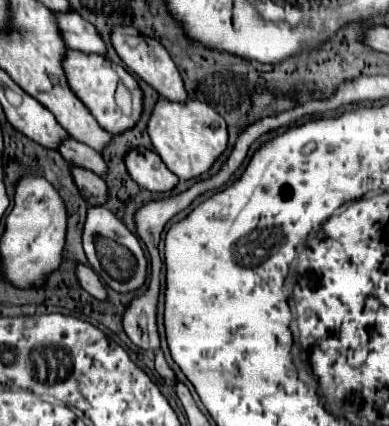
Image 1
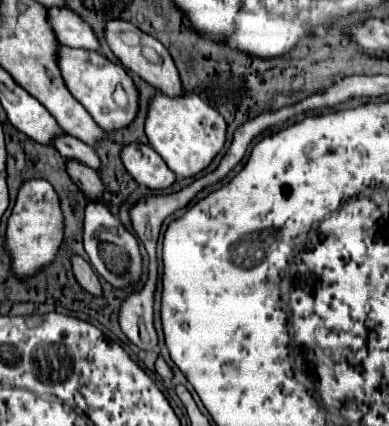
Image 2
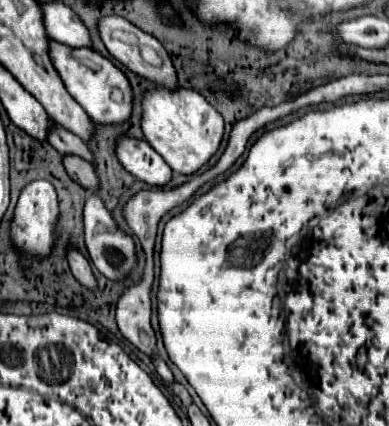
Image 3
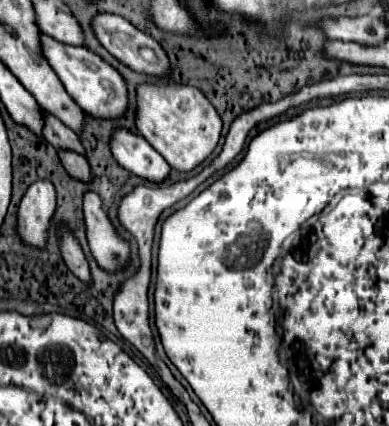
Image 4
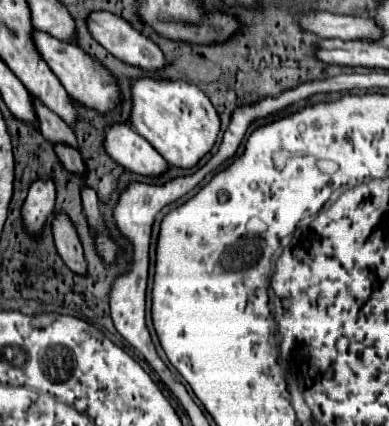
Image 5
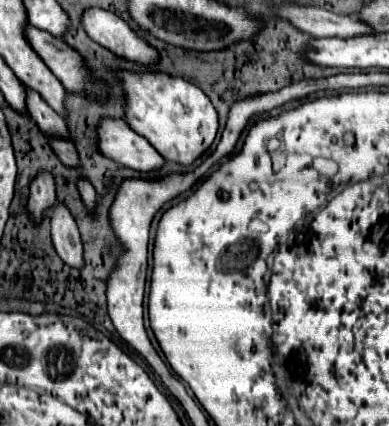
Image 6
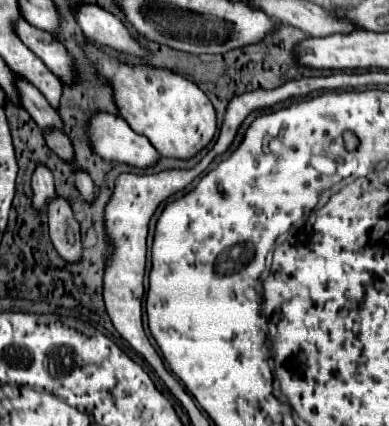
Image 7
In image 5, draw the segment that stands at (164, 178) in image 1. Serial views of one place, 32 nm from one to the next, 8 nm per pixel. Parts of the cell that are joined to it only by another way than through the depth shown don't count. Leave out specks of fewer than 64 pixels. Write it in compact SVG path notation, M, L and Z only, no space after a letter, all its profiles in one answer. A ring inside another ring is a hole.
M122 122L106 126L104 150L120 166L140 176L160 176L168 168L166 160L150 146L150 142Z

